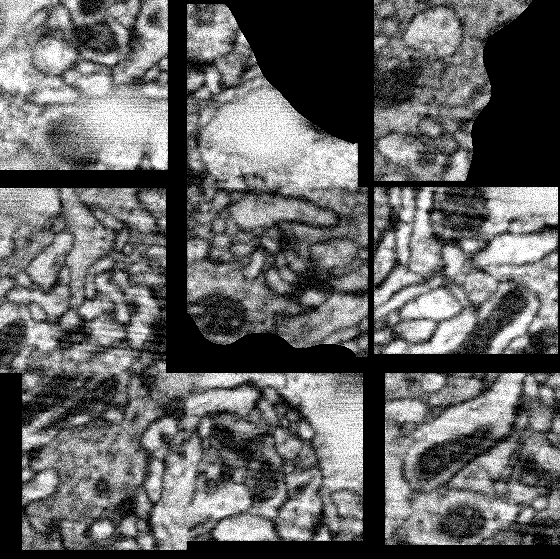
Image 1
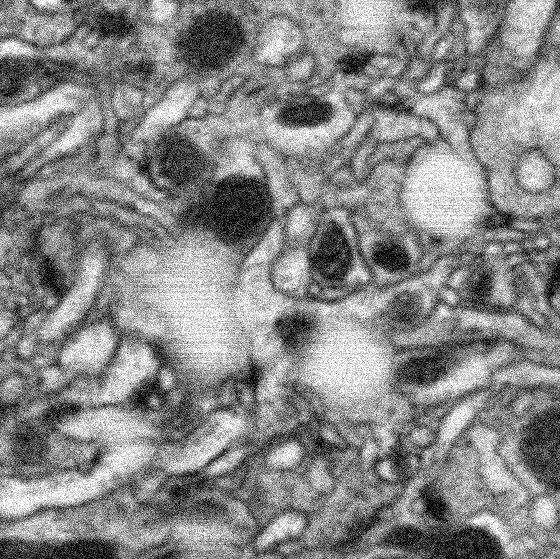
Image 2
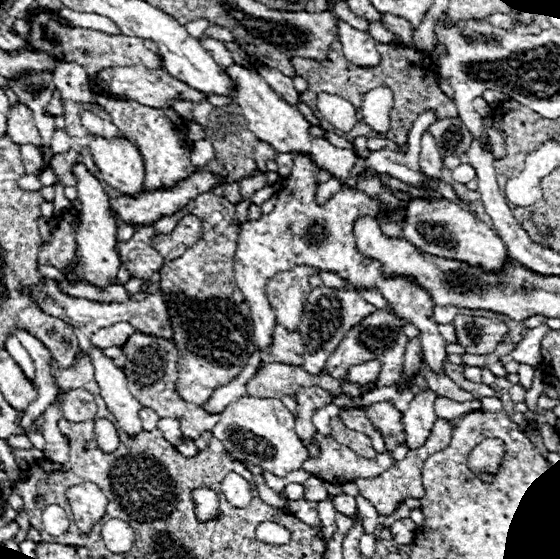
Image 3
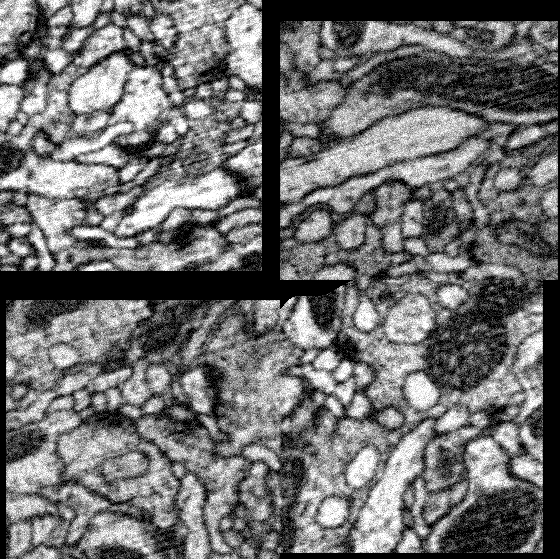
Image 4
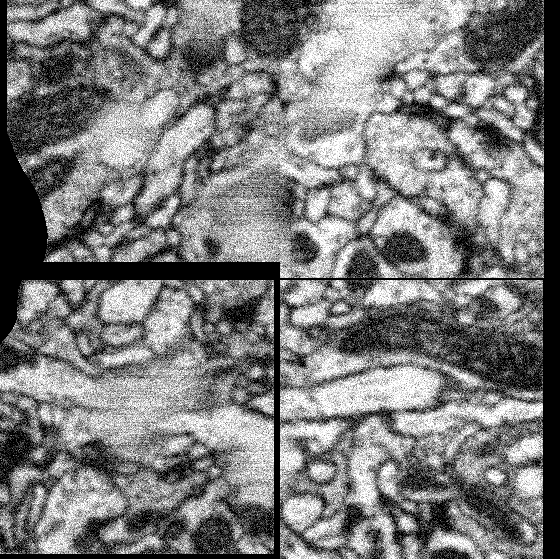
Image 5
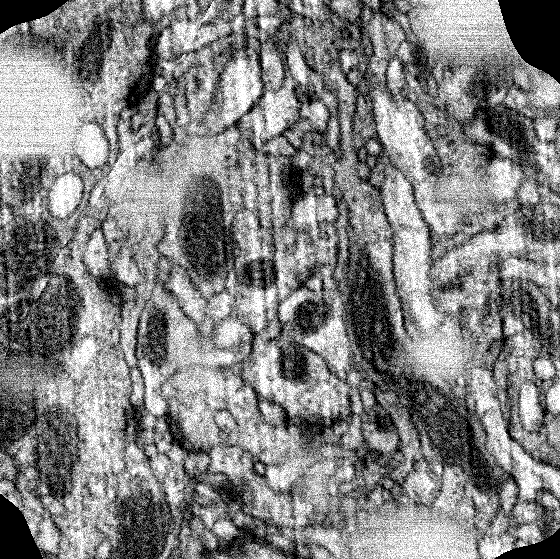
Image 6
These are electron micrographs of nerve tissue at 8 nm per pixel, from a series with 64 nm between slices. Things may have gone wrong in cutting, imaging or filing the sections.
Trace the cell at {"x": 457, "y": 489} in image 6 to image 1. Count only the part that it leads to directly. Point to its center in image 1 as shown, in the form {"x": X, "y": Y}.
{"x": 194, "y": 22}

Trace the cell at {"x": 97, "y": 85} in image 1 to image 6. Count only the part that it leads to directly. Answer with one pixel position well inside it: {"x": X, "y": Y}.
{"x": 232, "y": 334}

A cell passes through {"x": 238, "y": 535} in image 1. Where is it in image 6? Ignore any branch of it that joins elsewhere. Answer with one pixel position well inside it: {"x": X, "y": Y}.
{"x": 241, "y": 83}

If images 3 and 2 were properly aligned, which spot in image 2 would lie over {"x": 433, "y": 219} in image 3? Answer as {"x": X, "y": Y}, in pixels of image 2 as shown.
{"x": 407, "y": 383}

